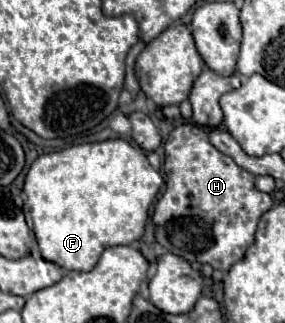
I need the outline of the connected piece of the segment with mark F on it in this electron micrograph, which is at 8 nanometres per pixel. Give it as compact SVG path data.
M121 138L79 144L59 152L41 154L31 164L21 191L24 201L22 210L23 213L29 212L28 220L37 236L41 256L45 260L55 262L65 270L89 272L97 264L105 248L119 244L133 244L141 240L149 216L149 206L157 196L161 184L163 184L161 174L153 170L153 166L149 164L147 156L139 146L133 146Z

